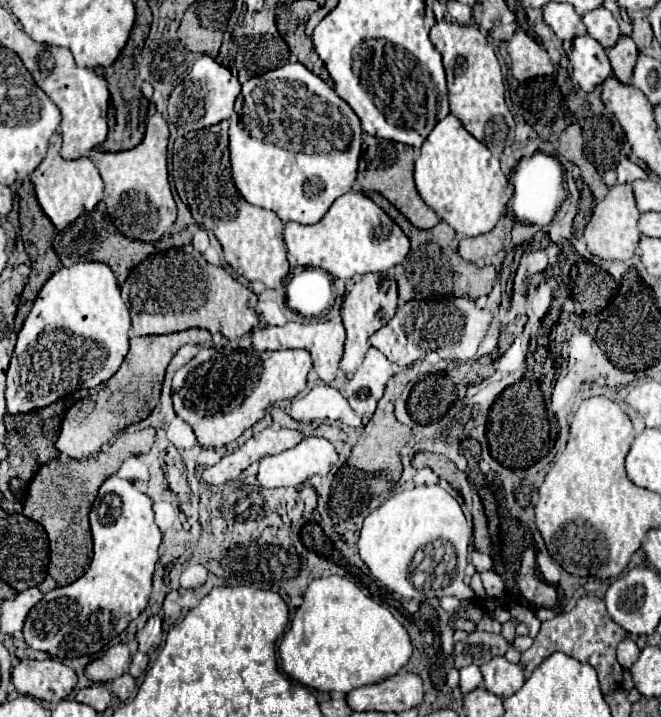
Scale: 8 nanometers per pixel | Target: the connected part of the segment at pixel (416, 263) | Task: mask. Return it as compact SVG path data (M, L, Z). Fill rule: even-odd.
M367 193L367 197L371 201L375 201L381 209L385 209L385 213L389 213L389 217L393 221L397 221L397 225L403 229L403 233L411 241L409 257L405 257L405 261L395 267L395 281L399 287L399 303L401 305L411 299L443 299L443 297L465 297L465 295L475 301L477 297L485 297L491 291L491 285L497 277L495 269L493 267L477 269L469 261L461 259L461 255L457 253L455 231L445 221L441 221L439 225L435 225L429 231L421 231L421 229L413 227L407 221L407 217L403 217L383 195ZM435 253L437 253L437 259L435 259Z

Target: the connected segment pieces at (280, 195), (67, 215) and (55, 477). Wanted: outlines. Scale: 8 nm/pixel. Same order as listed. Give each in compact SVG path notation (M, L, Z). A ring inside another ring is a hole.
M285 63L283 67L279 69L273 69L273 71L267 71L263 75L257 75L253 79L249 79L237 101L235 101L235 113L229 117L229 151L231 151L231 173L233 173L233 181L239 189L239 193L251 203L251 205L257 205L257 207L263 207L263 209L271 209L277 213L277 217L287 223L287 221L297 221L301 225L313 225L317 221L323 219L323 215L329 211L329 207L333 205L333 201L345 193L351 191L351 185L357 177L357 163L359 163L359 155L361 155L361 123L359 123L359 117L353 113L353 109L323 81L319 79L317 75L313 75L307 67L303 67L301 63Z
M57 145L49 147L47 157L33 171L31 181L35 185L35 193L37 193L41 209L45 211L45 215L53 221L53 225L57 229L65 229L81 213L91 212L103 198L104 183L97 167L93 165L93 161L87 157L75 159L75 161L65 161L59 155Z
M151 427L135 431L135 433L125 431L115 439L109 451L101 451L97 457L89 457L87 461L57 457L45 463L37 471L37 475L33 477L29 485L29 495L23 503L23 515L41 523L51 541L49 543L49 549L51 549L49 575L37 586L43 594L58 585L62 587L77 581L85 573L91 561L91 553L93 553L93 541L91 541L91 531L89 531L89 511L91 511L91 505L95 501L95 495L101 483L109 475L113 475L127 457L149 453L153 439L155 439L155 429Z

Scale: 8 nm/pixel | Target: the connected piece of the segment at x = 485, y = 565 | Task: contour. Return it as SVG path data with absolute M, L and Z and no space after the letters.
M473 551L473 553L471 553L471 563L475 565L475 569L477 569L479 573L493 567L491 557L489 557L489 555L483 555L483 553L479 553L479 551Z

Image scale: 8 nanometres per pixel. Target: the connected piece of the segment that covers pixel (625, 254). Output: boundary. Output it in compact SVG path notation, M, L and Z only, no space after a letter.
M631 185L611 187L607 197L599 201L597 207L593 209L591 221L585 227L585 241L587 241L589 251L601 259L619 259L619 261L631 259L641 237L637 229L637 219L639 219L639 211L635 207Z

